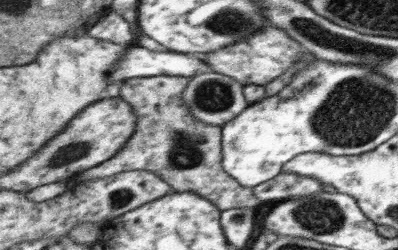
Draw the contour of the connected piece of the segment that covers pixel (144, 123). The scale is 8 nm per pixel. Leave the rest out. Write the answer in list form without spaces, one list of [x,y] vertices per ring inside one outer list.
[[[189,76],[133,77],[125,79],[119,98],[131,105],[135,112],[135,130],[127,142],[111,159],[102,165],[75,176],[72,184],[87,179],[107,178],[129,170],[145,170],[161,176],[172,192],[195,192],[214,203],[219,210],[233,208],[255,209],[262,206],[255,198],[253,187],[241,186],[235,178],[222,170],[221,126],[206,124],[193,118],[182,102],[182,91]]]

